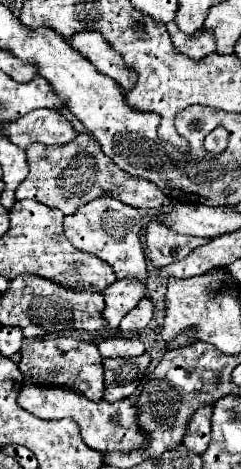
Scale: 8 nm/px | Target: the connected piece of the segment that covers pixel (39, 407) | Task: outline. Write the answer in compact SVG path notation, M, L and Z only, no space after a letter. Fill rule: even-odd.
M25 384L21 387L17 395L17 403L21 409L29 411L31 415L53 421L53 419L73 419L79 425L81 439L95 451L133 451L137 447L145 445L145 435L139 431L135 423L137 407L129 399L117 401L117 403L107 403L107 401L89 401L83 395L77 395L71 389L65 387L39 387L39 385Z

